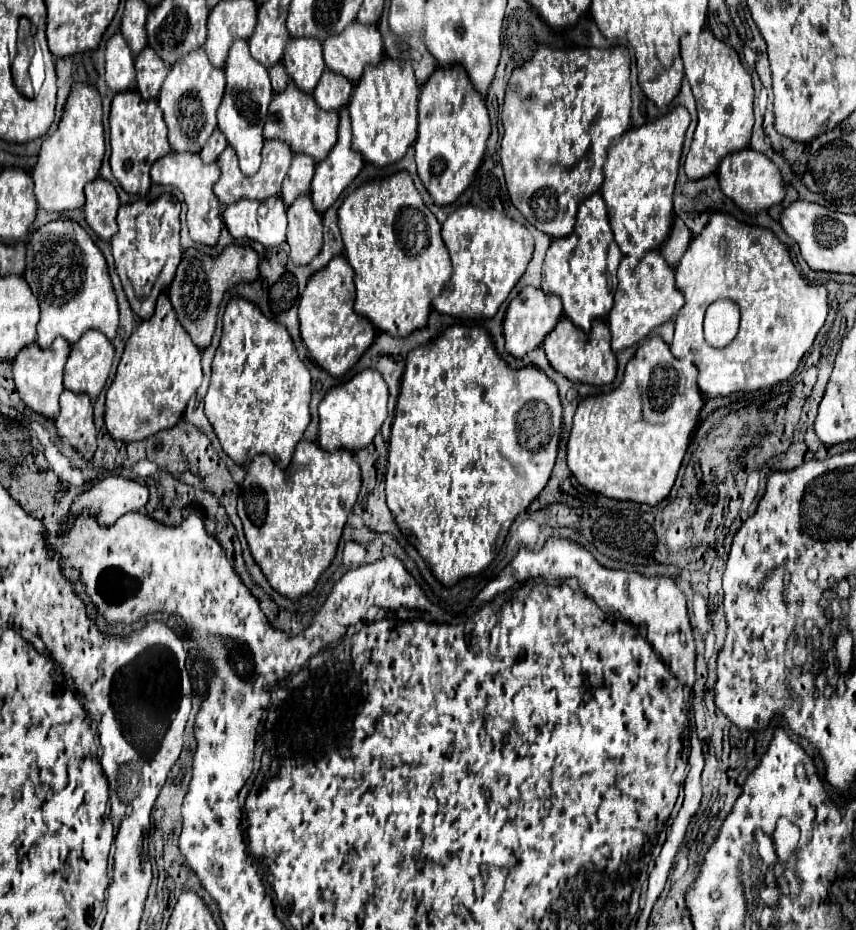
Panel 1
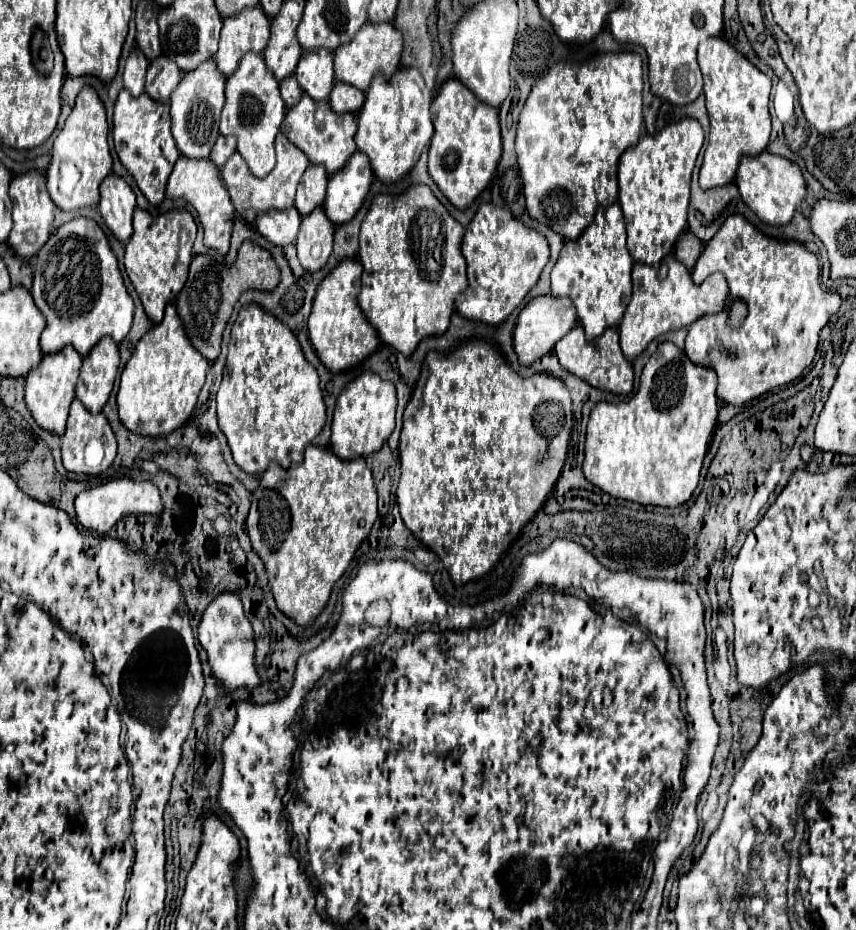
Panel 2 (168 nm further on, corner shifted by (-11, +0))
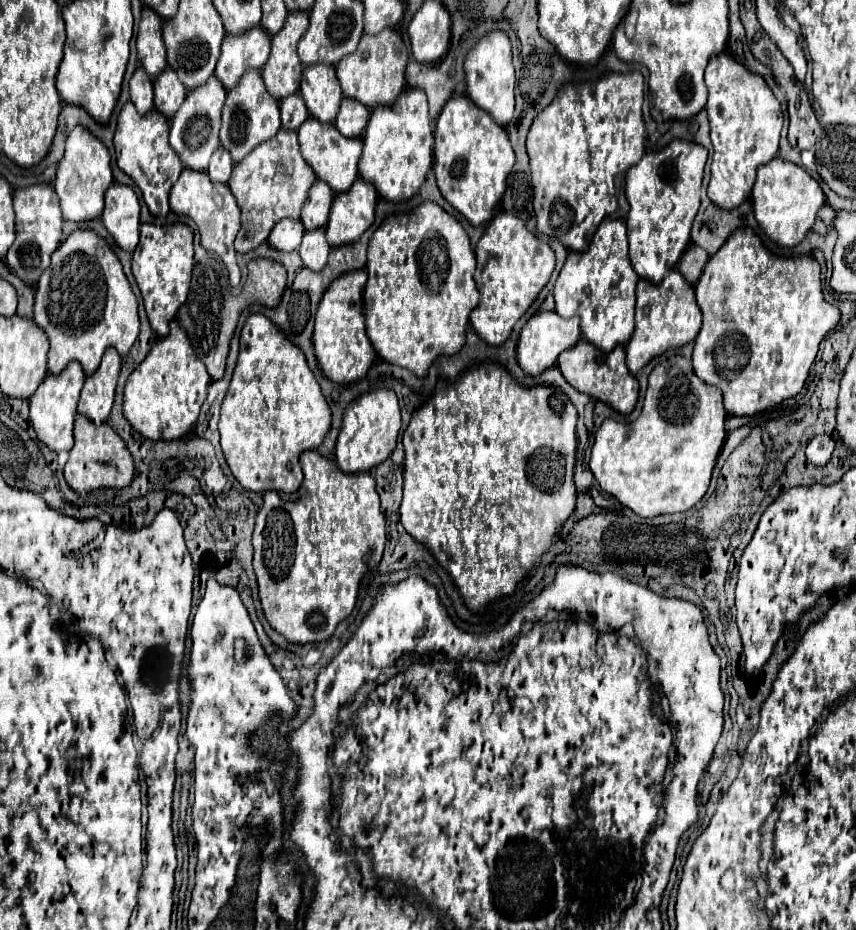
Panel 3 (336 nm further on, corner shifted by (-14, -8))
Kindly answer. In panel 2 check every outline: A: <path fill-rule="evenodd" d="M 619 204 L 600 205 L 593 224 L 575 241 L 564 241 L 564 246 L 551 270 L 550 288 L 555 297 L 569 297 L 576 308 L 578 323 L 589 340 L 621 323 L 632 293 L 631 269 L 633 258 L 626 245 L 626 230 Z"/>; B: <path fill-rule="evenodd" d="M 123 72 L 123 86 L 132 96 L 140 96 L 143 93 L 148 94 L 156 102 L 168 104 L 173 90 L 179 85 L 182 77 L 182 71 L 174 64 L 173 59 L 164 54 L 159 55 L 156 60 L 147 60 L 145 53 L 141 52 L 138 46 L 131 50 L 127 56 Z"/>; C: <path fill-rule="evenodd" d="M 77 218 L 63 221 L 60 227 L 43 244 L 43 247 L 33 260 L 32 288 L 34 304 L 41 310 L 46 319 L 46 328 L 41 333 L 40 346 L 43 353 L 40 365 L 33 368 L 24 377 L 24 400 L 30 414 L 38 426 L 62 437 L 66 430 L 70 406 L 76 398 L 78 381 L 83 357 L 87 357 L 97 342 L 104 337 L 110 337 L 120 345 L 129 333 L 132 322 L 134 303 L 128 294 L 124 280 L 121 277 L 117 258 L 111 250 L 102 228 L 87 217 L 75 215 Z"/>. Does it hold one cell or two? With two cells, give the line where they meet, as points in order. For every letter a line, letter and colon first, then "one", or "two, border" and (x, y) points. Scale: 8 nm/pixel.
A: one
B: two, border (150, 61), (145, 72), (144, 92)
C: two, border (43, 353), (53, 353), (69, 344), (82, 357)

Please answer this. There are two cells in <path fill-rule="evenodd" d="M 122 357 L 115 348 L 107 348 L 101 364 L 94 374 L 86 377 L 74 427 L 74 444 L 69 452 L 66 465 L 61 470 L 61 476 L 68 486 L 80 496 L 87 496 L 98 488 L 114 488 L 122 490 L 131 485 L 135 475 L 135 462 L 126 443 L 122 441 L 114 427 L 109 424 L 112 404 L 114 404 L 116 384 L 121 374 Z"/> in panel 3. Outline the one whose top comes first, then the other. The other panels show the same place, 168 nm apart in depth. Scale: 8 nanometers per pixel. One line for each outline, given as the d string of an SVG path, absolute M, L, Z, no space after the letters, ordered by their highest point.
M107 348L96 372L84 381L77 411L94 424L109 421L121 367L120 353L115 348Z
M78 413L73 427L73 437L74 444L66 465L61 470L61 476L74 492L80 496L87 496L93 491L98 491L98 488L122 490L131 485L135 475L133 456L109 421L97 425Z

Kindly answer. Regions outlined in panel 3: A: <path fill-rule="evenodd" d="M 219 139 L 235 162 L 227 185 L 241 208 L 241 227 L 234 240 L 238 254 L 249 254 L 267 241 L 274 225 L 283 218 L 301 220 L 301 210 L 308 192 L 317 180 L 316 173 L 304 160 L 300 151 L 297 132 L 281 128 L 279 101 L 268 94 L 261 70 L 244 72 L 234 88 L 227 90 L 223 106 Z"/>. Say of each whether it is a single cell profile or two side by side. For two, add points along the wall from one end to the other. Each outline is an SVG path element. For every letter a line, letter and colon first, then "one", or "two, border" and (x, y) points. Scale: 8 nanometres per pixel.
A: two, border (281, 129), (269, 139), (260, 143), (247, 156), (235, 163)

